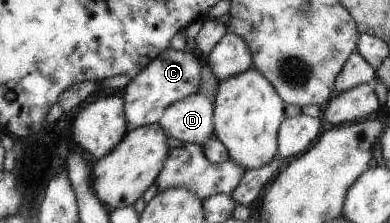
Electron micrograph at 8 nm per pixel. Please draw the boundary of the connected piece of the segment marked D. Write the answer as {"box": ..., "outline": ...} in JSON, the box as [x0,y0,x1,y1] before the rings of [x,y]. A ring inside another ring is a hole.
{"box":[158,91,215,145],"outline":[[[202,91],[172,102],[158,120],[166,136],[203,145],[215,136],[214,101]]]}

